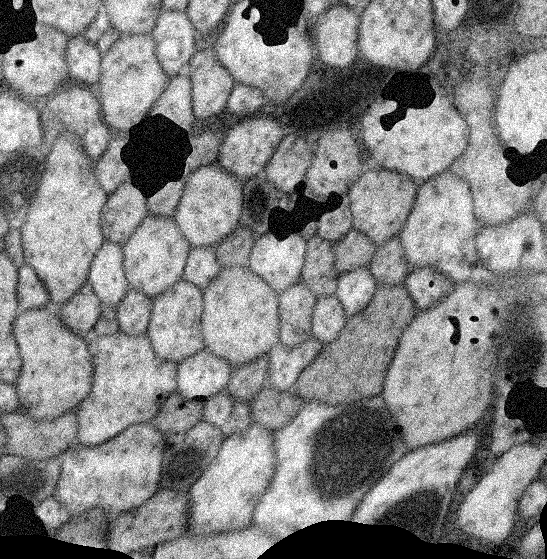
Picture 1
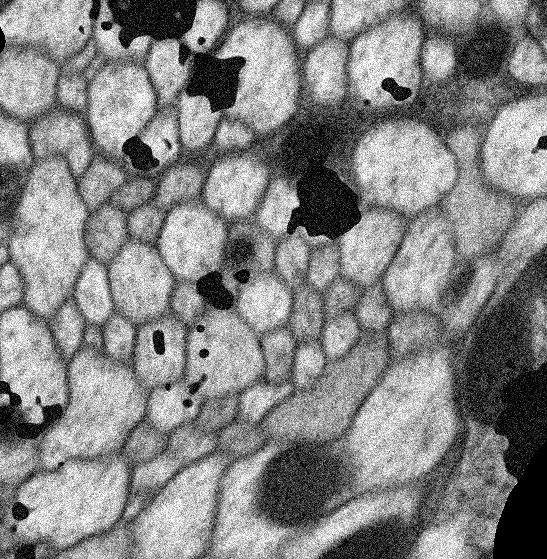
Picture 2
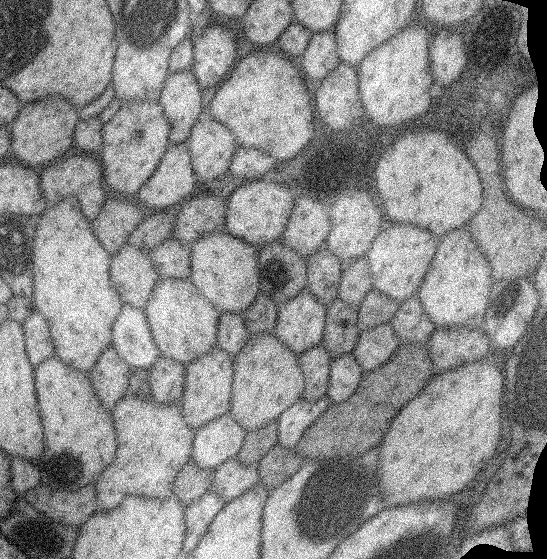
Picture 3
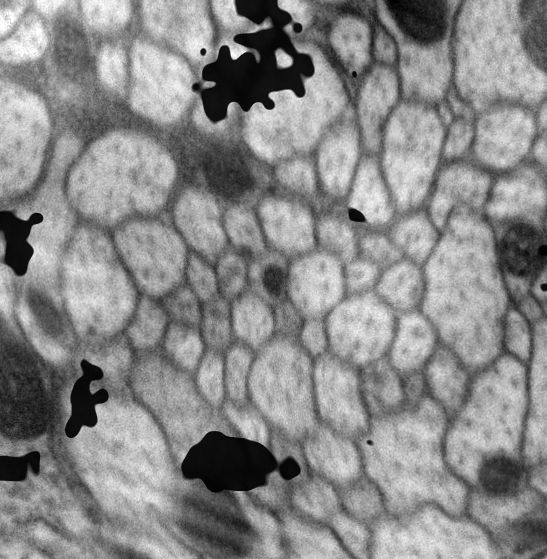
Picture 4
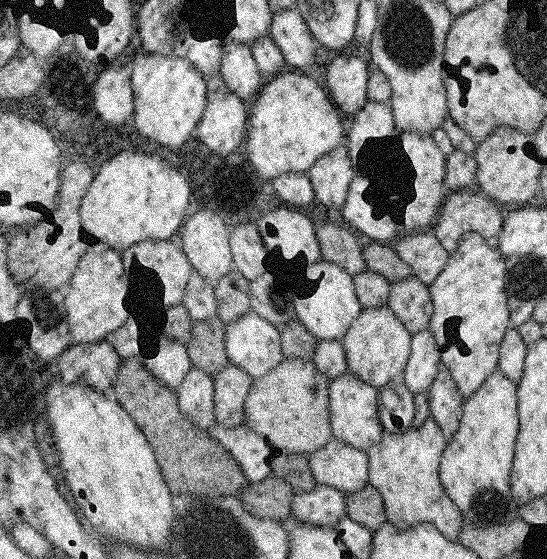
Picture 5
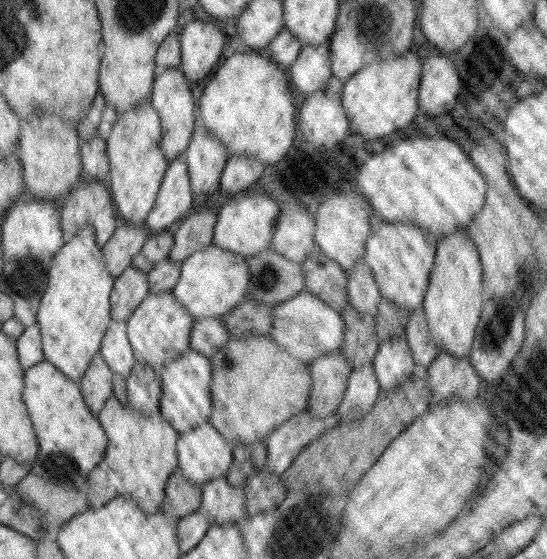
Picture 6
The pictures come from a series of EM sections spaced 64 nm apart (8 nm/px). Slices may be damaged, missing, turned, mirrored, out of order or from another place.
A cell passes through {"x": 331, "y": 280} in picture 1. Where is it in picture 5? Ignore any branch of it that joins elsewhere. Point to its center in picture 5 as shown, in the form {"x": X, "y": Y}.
{"x": 206, "y": 346}

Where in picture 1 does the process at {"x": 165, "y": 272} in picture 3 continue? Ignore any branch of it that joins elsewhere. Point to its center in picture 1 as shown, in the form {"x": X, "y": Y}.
{"x": 163, "y": 196}

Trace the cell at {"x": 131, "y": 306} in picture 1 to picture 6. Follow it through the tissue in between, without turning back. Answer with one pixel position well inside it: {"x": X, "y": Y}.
{"x": 144, "y": 398}

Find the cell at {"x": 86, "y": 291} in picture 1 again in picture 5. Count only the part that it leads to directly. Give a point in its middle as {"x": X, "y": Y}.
{"x": 444, "y": 403}

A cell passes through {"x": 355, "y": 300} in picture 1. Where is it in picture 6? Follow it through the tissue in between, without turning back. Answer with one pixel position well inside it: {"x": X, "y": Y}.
{"x": 395, "y": 363}

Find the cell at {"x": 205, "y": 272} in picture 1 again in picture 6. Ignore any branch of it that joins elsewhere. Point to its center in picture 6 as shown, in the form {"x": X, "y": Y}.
{"x": 209, "y": 338}

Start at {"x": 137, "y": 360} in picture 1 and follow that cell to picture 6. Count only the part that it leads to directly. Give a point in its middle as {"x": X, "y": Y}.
{"x": 139, "y": 452}

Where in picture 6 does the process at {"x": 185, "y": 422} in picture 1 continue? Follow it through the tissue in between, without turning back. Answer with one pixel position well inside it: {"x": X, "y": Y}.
{"x": 181, "y": 498}

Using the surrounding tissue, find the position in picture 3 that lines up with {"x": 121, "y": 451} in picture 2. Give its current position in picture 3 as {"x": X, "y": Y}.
{"x": 174, "y": 487}

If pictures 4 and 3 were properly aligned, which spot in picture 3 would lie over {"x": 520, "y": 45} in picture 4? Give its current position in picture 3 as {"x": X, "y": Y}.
{"x": 52, "y": 44}

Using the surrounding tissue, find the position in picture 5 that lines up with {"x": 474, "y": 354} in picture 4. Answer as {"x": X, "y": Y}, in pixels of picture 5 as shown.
{"x": 469, "y": 371}

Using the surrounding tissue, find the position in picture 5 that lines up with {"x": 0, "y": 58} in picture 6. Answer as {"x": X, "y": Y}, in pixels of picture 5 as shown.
{"x": 543, "y": 83}

